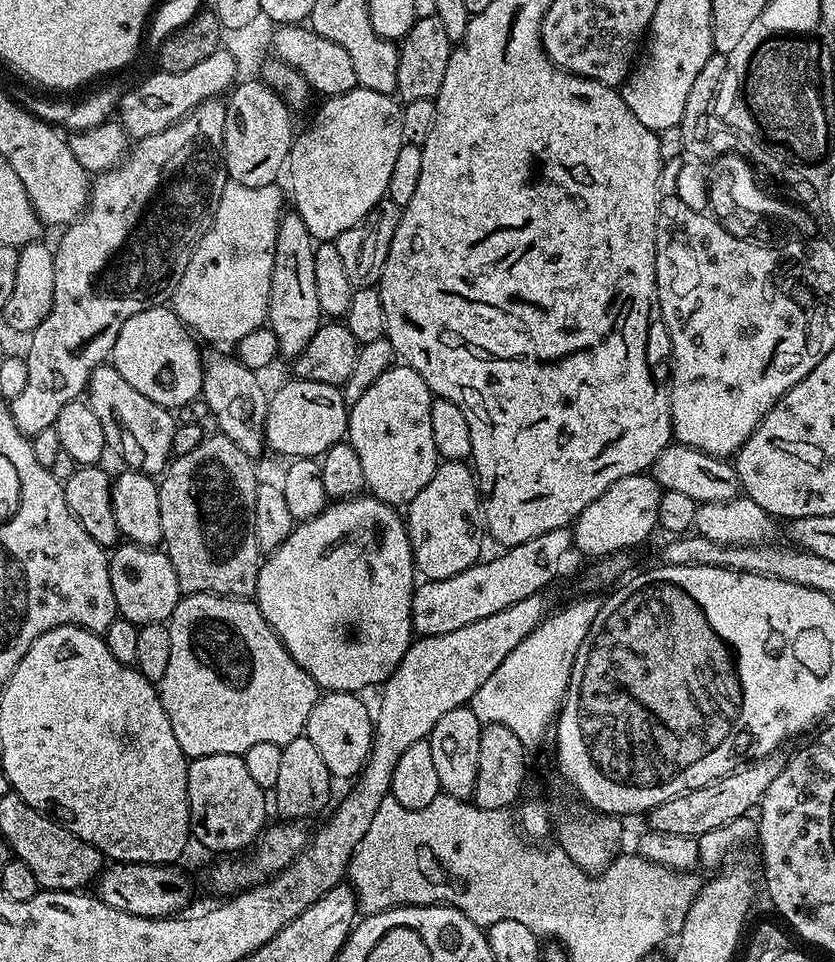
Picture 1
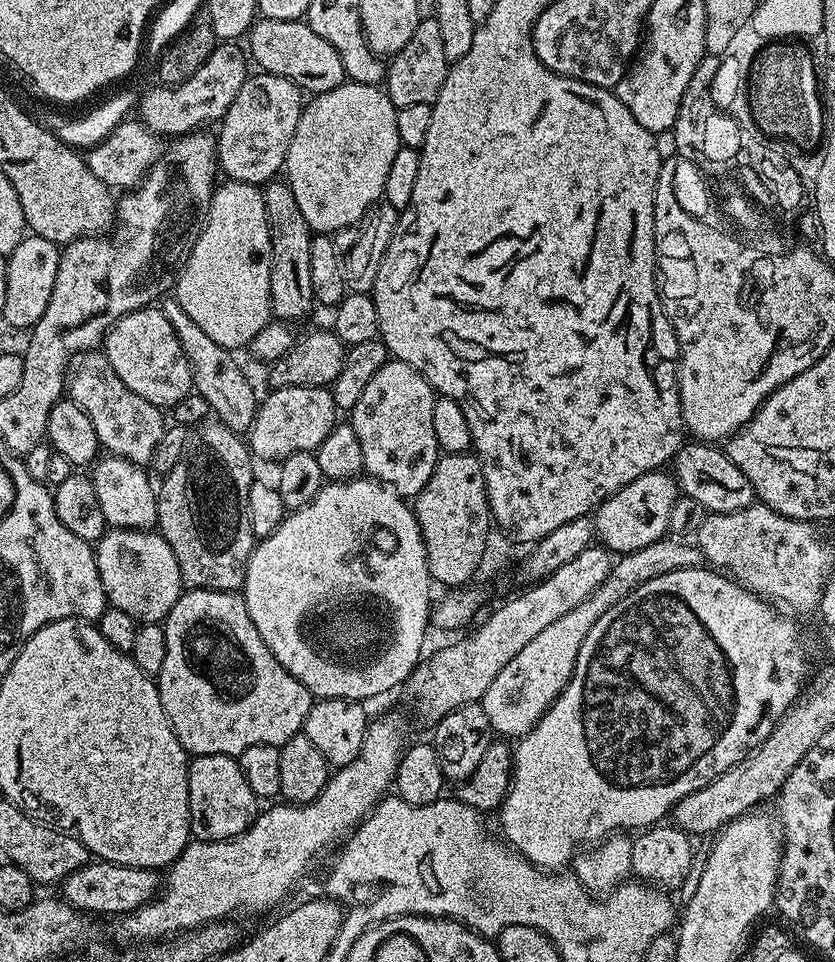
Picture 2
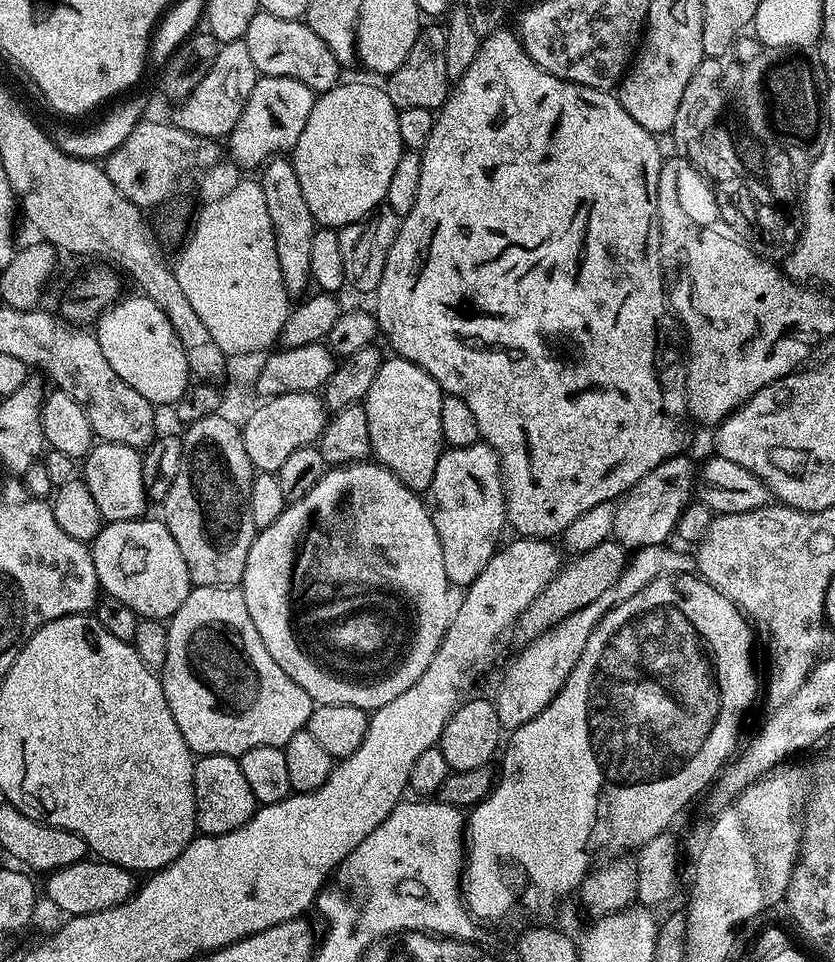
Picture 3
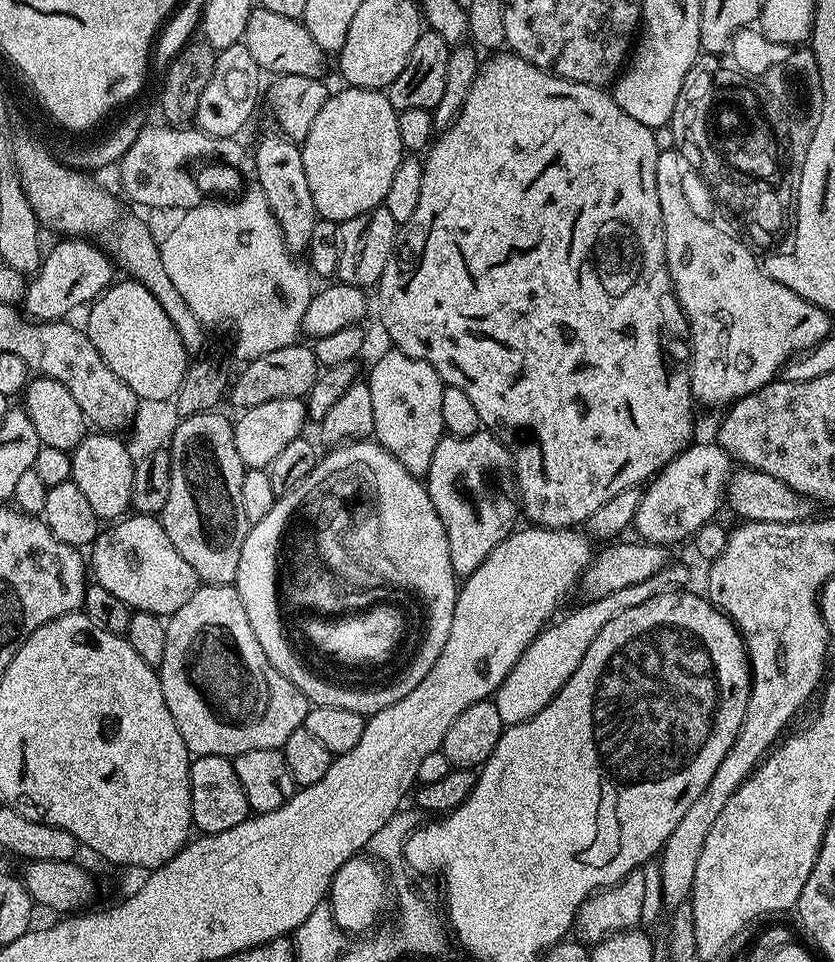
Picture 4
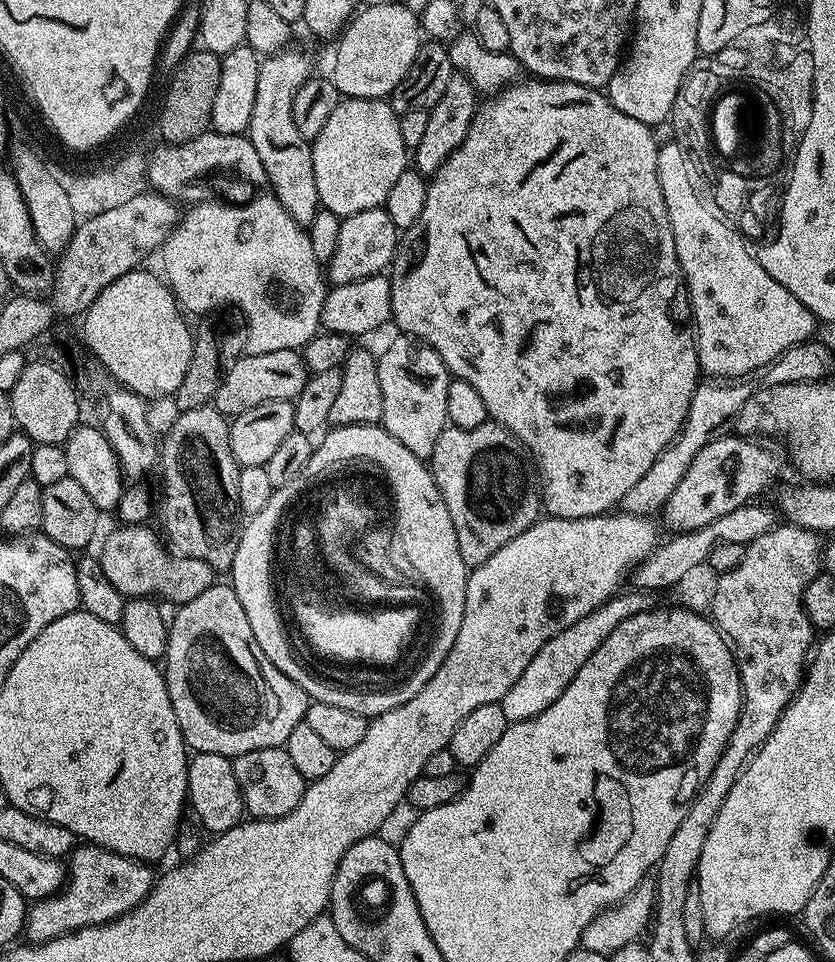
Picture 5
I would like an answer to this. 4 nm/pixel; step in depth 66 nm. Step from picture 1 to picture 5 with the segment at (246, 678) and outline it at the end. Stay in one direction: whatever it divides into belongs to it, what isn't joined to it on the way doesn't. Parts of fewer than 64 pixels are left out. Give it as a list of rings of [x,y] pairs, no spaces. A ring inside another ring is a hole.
[[[213,582],[206,590],[202,590],[202,594],[198,594],[198,598],[190,598],[190,602],[179,605],[175,612],[176,617],[171,617],[168,625],[168,648],[164,651],[162,671],[170,694],[170,706],[174,710],[174,718],[178,718],[178,726],[184,736],[185,745],[193,753],[222,754],[229,758],[241,756],[250,750],[281,747],[286,742],[286,738],[290,738],[294,726],[304,722],[310,697],[293,680],[286,678],[286,674],[282,674],[282,670],[278,670],[278,666],[274,666],[274,662],[270,662],[270,658],[266,658],[262,646],[258,646],[258,642],[254,638],[254,630],[250,630],[250,618],[246,618],[246,610],[242,610],[242,602],[238,602],[238,594],[235,590],[227,583]]]

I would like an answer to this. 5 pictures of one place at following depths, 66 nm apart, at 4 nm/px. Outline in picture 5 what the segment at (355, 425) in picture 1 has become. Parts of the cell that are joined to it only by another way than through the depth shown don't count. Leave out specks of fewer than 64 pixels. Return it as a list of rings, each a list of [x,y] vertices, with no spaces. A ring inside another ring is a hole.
[[[403,334],[397,335],[397,340],[388,344],[384,353],[379,353],[376,365],[378,366],[378,386],[382,388],[382,426],[410,454],[414,454],[422,461],[427,461],[434,450],[434,442],[442,430],[449,427],[448,415],[446,414],[446,390],[450,373],[448,367],[438,358],[438,354],[427,344],[419,343]]]

